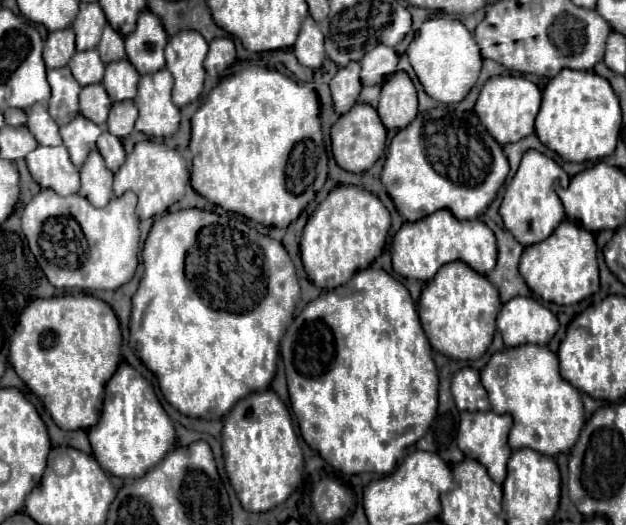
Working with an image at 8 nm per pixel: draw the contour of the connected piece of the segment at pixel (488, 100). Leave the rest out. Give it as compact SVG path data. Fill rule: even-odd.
M509 74L509 76L493 76L485 82L477 98L475 112L479 120L487 126L489 134L503 146L533 134L533 122L539 112L539 104L541 104L541 90L531 80Z

